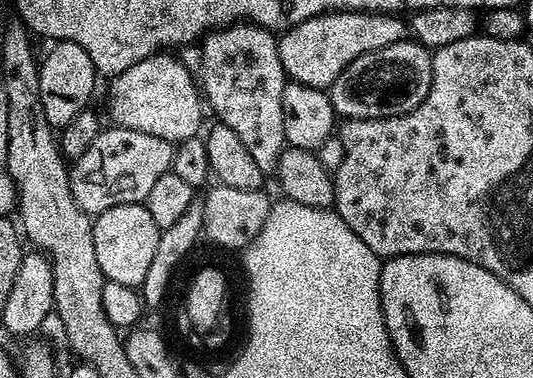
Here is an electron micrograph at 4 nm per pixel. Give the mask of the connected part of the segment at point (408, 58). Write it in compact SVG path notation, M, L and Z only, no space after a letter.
M407 38L392 46L384 46L384 50L372 50L372 54L364 54L360 58L356 58L356 62L352 62L331 82L328 95L335 113L347 120L392 118L416 110L416 106L420 106L420 102L424 102L432 81L434 81L434 61L431 49Z

